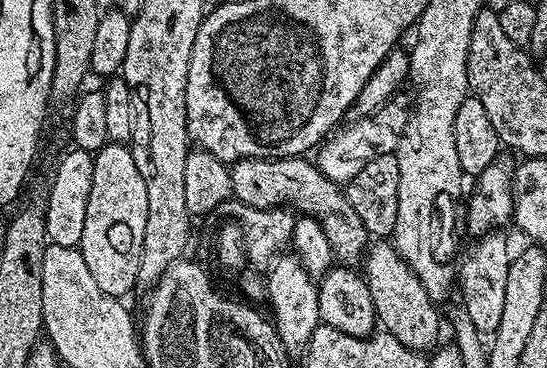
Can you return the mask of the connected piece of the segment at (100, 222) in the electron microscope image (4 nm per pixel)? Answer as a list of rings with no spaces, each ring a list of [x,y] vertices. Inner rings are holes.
[[[107,142],[94,155],[92,193],[88,193],[88,217],[84,217],[84,237],[80,244],[84,265],[88,265],[88,273],[92,273],[93,280],[104,293],[126,297],[130,290],[135,290],[144,245],[144,225],[147,221],[148,188],[144,186],[144,177],[138,168],[135,152],[129,146]]]

